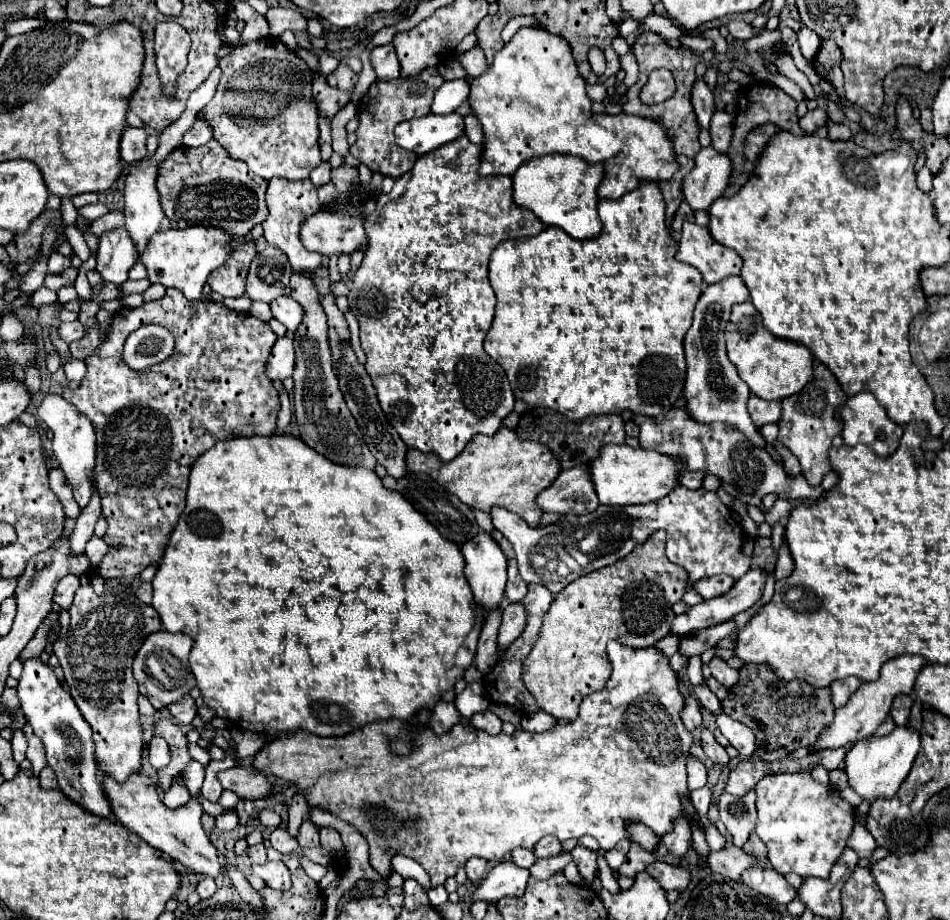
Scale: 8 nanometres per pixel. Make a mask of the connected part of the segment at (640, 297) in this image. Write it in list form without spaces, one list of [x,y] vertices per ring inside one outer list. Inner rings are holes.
[[[641,180],[641,184],[633,192],[621,196],[619,200],[599,200],[597,210],[599,210],[599,218],[603,224],[603,230],[597,238],[575,240],[565,230],[557,226],[547,226],[537,236],[505,240],[493,250],[491,262],[489,262],[489,280],[497,296],[497,308],[495,308],[495,320],[485,338],[485,352],[503,366],[511,382],[513,394],[533,408],[547,406],[547,408],[553,408],[565,414],[571,420],[599,416],[599,414],[621,414],[625,410],[631,410],[635,414],[645,414],[645,416],[657,416],[657,414],[667,412],[669,406],[681,396],[683,382],[685,382],[683,336],[691,326],[693,308],[701,296],[703,278],[699,276],[699,270],[675,260],[677,242],[671,238],[665,226],[665,202],[655,182]]]

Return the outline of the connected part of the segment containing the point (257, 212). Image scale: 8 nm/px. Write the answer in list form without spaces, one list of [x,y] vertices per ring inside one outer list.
[[[209,142],[199,148],[187,148],[181,146],[167,160],[161,162],[159,166],[159,178],[157,178],[159,194],[161,194],[161,206],[167,218],[175,218],[177,228],[189,228],[189,226],[211,226],[211,228],[223,228],[225,232],[245,236],[251,232],[253,226],[263,224],[267,218],[267,202],[265,202],[265,192],[267,192],[267,182],[255,176],[247,164],[239,160],[231,160],[229,154],[219,148],[219,144]]]

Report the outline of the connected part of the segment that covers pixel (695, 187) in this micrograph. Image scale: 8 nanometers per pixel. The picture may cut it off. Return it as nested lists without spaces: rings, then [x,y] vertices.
[[[711,146],[695,156],[693,170],[683,178],[683,196],[693,210],[707,210],[727,188],[731,160]]]

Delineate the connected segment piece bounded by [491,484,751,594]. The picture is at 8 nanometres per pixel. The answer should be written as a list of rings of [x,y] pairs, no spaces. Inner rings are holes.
[[[681,484],[655,502],[623,508],[599,506],[595,512],[585,516],[561,516],[551,526],[531,528],[517,514],[503,508],[493,508],[491,520],[493,526],[513,544],[521,578],[527,584],[541,584],[553,594],[561,592],[579,576],[621,560],[659,528],[667,532],[667,558],[689,572],[691,584],[715,574],[729,574],[737,580],[751,566],[751,558],[741,554],[743,530],[739,516],[725,506],[715,492],[703,488],[689,490]]]

